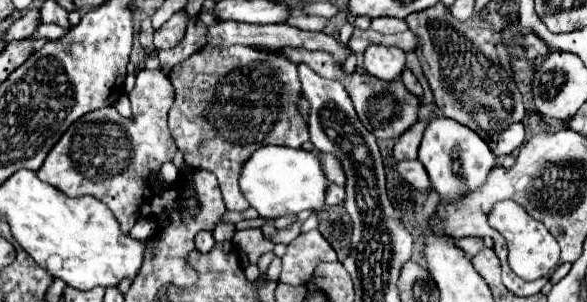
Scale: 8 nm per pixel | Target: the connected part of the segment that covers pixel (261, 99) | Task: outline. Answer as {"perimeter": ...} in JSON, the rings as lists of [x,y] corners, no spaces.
{"perimeter":[[[204,46],[202,50],[194,52],[188,60],[184,60],[180,64],[180,70],[174,70],[170,74],[170,80],[176,90],[176,100],[168,112],[168,130],[172,132],[178,150],[184,154],[186,164],[194,166],[196,170],[214,172],[220,182],[226,208],[240,214],[246,212],[250,204],[246,202],[246,198],[238,188],[238,174],[242,162],[264,144],[300,148],[306,140],[310,140],[308,126],[298,110],[302,90],[296,64],[292,64],[292,60],[288,60],[284,54],[266,52],[258,48]]]}

